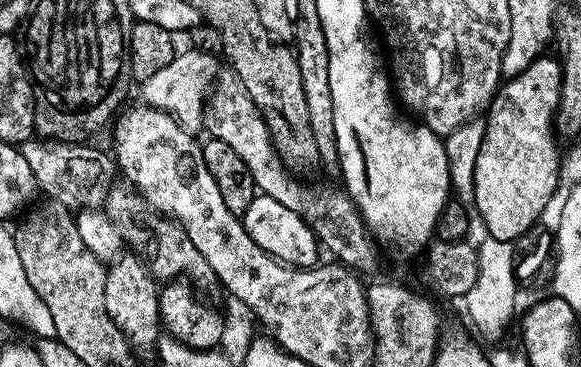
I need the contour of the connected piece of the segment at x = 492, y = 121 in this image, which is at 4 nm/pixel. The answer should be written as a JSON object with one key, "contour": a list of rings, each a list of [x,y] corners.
{"contour":[[[542,54],[538,56],[536,60],[533,60],[531,62],[531,66],[527,66],[527,70],[523,70],[517,76],[508,77],[508,79],[506,79],[504,83],[502,83],[500,87],[498,87],[497,95],[494,96],[493,101],[489,103],[489,107],[487,109],[487,115],[484,117],[485,133],[483,134],[483,142],[482,142],[482,145],[479,146],[479,148],[477,149],[477,157],[475,158],[474,198],[471,204],[472,204],[472,207],[475,209],[475,212],[476,212],[475,207],[477,207],[477,212],[479,215],[481,215],[482,222],[485,223],[485,228],[486,228],[485,232],[488,233],[488,235],[490,236],[494,236],[495,238],[501,239],[501,240],[508,240],[508,241],[516,242],[518,238],[520,238],[524,234],[525,231],[527,231],[531,227],[534,227],[534,225],[538,223],[541,211],[543,210],[543,206],[546,205],[548,198],[550,198],[552,194],[552,191],[555,190],[557,175],[560,172],[562,153],[563,153],[561,148],[557,149],[557,144],[559,145],[559,140],[558,140],[558,137],[555,135],[555,117],[557,114],[557,103],[559,102],[560,93],[561,93],[561,62],[560,62],[560,59],[553,57],[553,60],[552,60],[552,58],[549,57],[549,54]]]}

